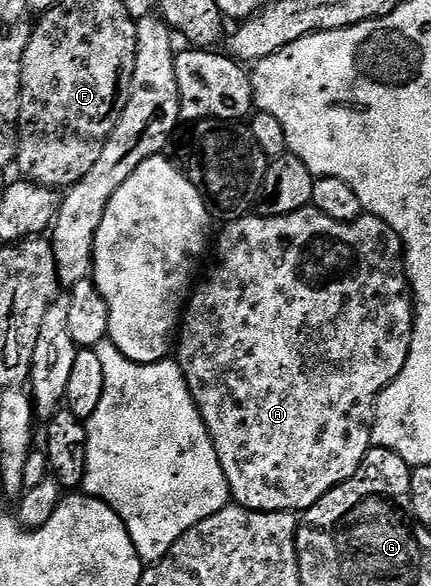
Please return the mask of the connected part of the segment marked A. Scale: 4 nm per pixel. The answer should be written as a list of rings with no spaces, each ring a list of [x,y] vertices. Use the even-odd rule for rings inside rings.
[[[313,208],[297,210],[288,216],[272,216],[271,218],[247,216],[245,218],[237,218],[235,222],[225,223],[221,229],[222,235],[218,238],[218,255],[214,258],[214,267],[211,268],[210,275],[208,275],[202,283],[200,283],[201,281],[197,283],[196,289],[191,293],[186,304],[186,309],[182,315],[180,333],[176,338],[176,354],[178,350],[176,361],[178,367],[184,372],[188,388],[192,392],[194,402],[198,405],[200,416],[208,428],[210,439],[216,448],[216,456],[220,460],[220,468],[224,468],[224,476],[228,480],[231,499],[233,499],[237,505],[248,508],[249,510],[289,510],[291,512],[305,512],[308,508],[312,508],[312,504],[316,504],[316,500],[323,498],[329,490],[336,488],[344,480],[348,480],[360,469],[364,456],[372,448],[372,439],[374,436],[374,409],[378,403],[378,398],[382,395],[383,388],[392,380],[396,380],[396,376],[400,376],[400,372],[408,360],[408,352],[412,344],[412,332],[414,331],[414,302],[411,298],[412,291],[408,281],[408,262],[404,257],[402,240],[390,225],[371,214],[363,213],[362,217],[352,220],[351,222],[337,222]]]

